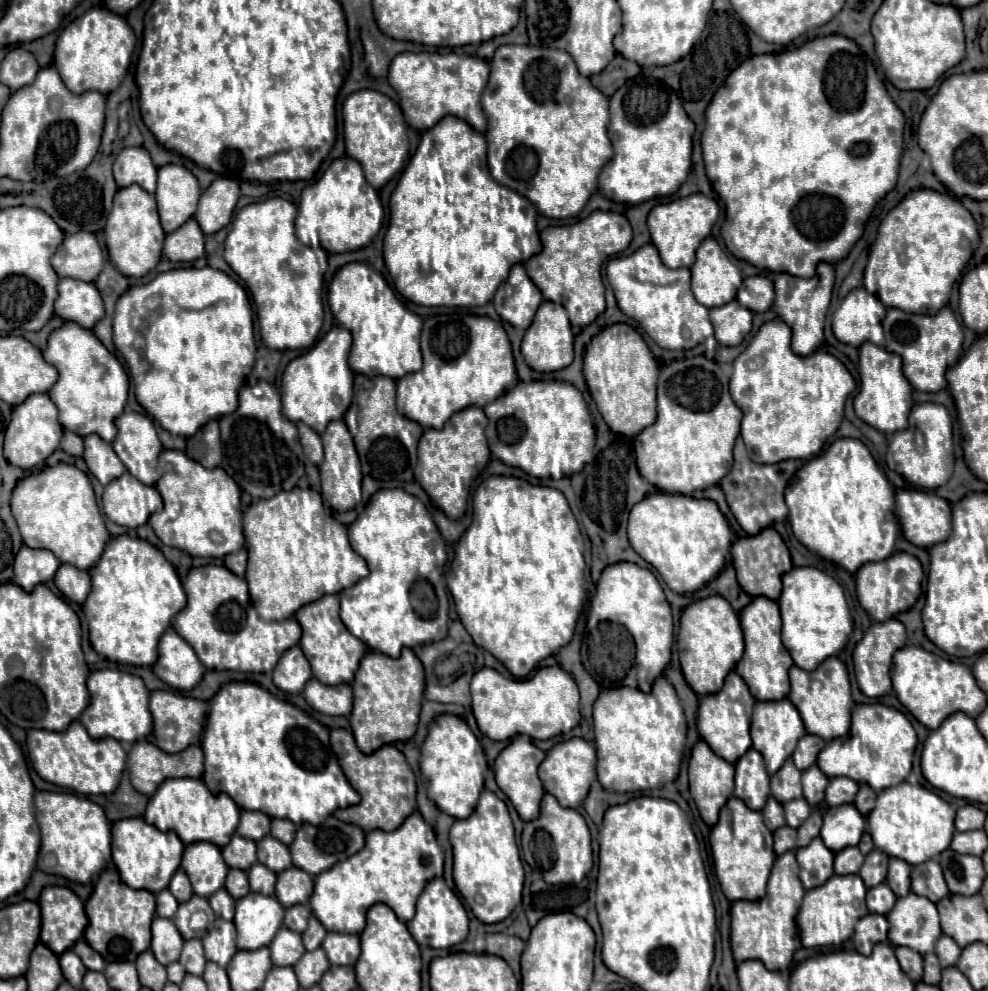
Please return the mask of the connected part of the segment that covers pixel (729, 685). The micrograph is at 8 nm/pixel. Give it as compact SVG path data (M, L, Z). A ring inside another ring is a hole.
M731 671L725 679L725 685L719 693L701 697L699 713L697 713L697 727L699 735L703 737L709 747L721 755L721 759L735 763L741 755L745 755L747 749L751 749L751 737L749 737L749 725L751 725L751 711L753 711L755 699L751 697L745 681Z

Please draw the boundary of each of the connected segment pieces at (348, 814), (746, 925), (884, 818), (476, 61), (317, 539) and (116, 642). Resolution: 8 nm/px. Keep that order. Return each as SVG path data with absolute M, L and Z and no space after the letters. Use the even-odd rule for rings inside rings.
M345 729L331 731L331 747L337 755L337 761L341 763L341 769L345 771L349 783L353 789L361 795L361 803L337 809L333 815L345 823L359 825L363 831L393 831L397 829L413 811L415 811L415 775L401 751L397 751L393 745L385 745L377 749L373 755L365 755L357 749L355 739Z
M787 851L775 859L767 895L759 901L737 901L731 907L731 949L735 963L745 959L759 959L769 967L769 971L785 971L793 959L795 951L795 915L801 907L805 889L797 877L799 867L795 861L795 851Z
M903 781L879 793L875 809L867 817L867 825L877 849L885 851L889 857L903 859L909 865L917 865L925 863L925 859L937 859L941 851L949 847L955 833L953 819L955 811L945 799L921 785Z
M401 53L389 69L389 85L399 93L405 121L417 131L427 131L441 117L453 115L465 119L475 131L485 133L487 119L481 109L481 93L487 79L489 63L485 59L457 53Z
M295 487L291 491L281 491L271 499L255 501L247 507L243 515L243 531L249 560L245 581L249 583L249 595L253 605L259 617L265 621L289 619L305 603L317 601L327 593L339 593L369 573L365 559L361 559L361 555L357 555L349 545L347 527L327 515L321 495L315 489Z
M129 535L113 537L95 569L89 569L93 587L83 603L91 647L105 659L147 667L157 661L157 643L173 617L185 607L185 591L175 567L149 541Z

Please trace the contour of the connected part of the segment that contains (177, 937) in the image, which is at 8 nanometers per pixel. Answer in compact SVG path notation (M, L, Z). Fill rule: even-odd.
M155 917L151 931L153 931L151 951L153 951L155 959L165 967L169 963L175 963L179 959L179 953L181 953L181 947L183 947L183 937L177 931L177 927L173 925L173 921Z

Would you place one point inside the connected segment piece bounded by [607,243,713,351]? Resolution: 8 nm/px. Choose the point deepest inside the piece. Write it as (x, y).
(658, 298)

